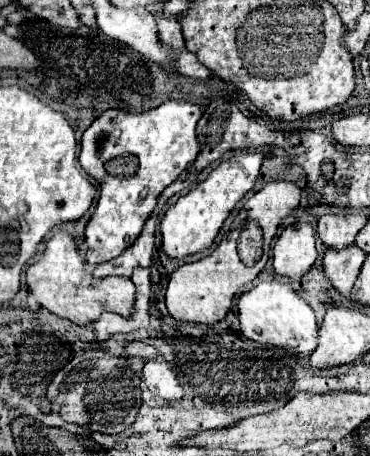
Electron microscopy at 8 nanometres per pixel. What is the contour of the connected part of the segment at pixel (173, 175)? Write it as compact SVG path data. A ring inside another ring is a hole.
M170 100L142 114L110 110L96 118L84 132L80 166L100 184L100 200L86 226L88 264L108 262L134 244L144 222L156 208L162 190L168 188L198 156L200 144L194 130L200 116L202 112L198 106ZM144 188L148 188L150 194L146 200L140 200L138 196Z

